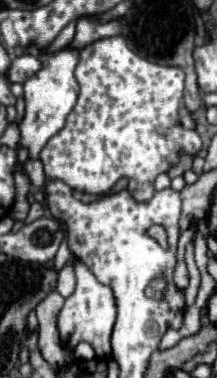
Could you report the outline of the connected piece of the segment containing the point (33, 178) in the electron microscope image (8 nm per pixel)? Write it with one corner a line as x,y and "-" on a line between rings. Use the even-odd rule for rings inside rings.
26,160
24,168
26,168
26,172
28,172
28,178
31,184
35,188
41,189
42,186
44,186
44,182
46,182
46,176
42,162
38,162
38,160
-
34,166
36,166
36,168
34,168

